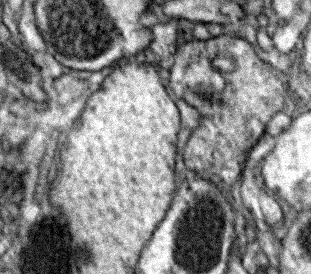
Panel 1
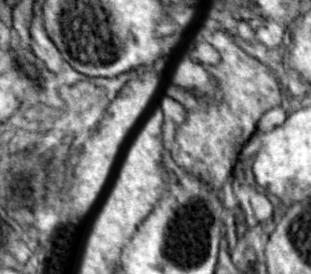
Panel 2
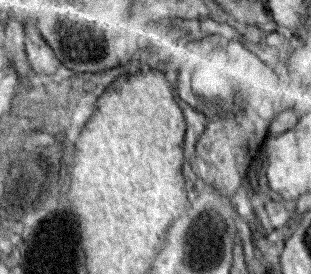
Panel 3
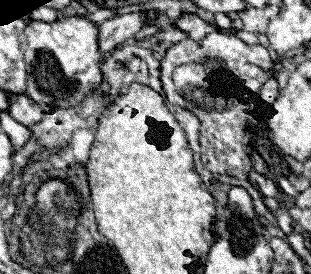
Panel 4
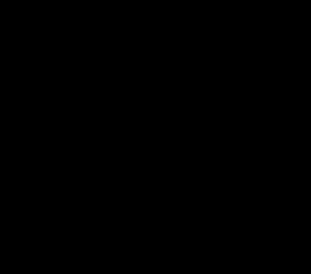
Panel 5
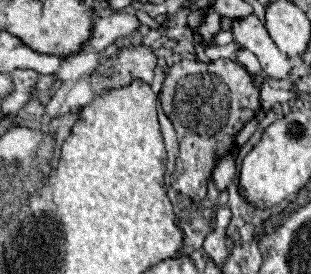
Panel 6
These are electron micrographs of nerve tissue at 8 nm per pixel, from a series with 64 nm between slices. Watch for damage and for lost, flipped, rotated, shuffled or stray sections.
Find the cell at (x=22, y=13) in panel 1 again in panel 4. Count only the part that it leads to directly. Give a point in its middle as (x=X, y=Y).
(x=23, y=108)

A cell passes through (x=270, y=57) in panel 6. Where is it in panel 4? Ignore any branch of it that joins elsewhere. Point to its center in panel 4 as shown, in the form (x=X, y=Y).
(x=220, y=0)

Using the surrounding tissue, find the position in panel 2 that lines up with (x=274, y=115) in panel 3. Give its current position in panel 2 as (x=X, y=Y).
(x=262, y=110)

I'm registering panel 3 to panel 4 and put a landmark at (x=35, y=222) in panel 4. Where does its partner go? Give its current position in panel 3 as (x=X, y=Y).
(x=14, y=167)

